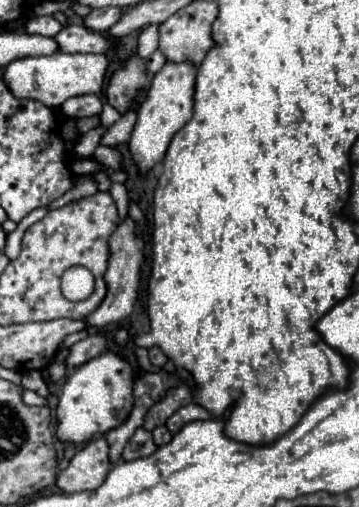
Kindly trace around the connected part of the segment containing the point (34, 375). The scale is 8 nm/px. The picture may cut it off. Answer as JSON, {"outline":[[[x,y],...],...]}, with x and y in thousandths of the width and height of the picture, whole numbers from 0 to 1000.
{"outline":[[[106,730],[72,734],[61,742],[61,765],[95,769],[106,781],[123,781],[123,785],[134,781],[134,761],[128,761],[128,753],[123,753],[123,746],[117,746],[117,738]]]}

